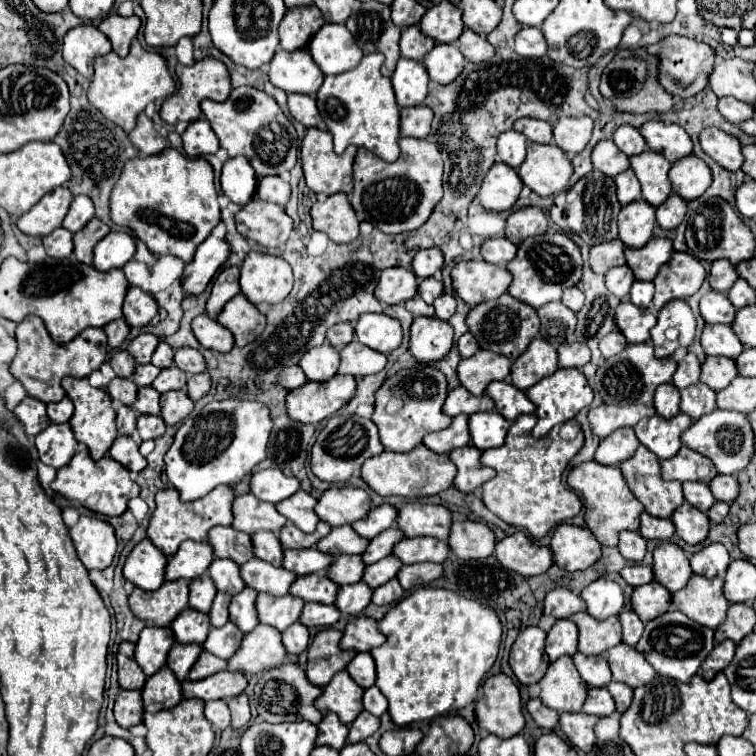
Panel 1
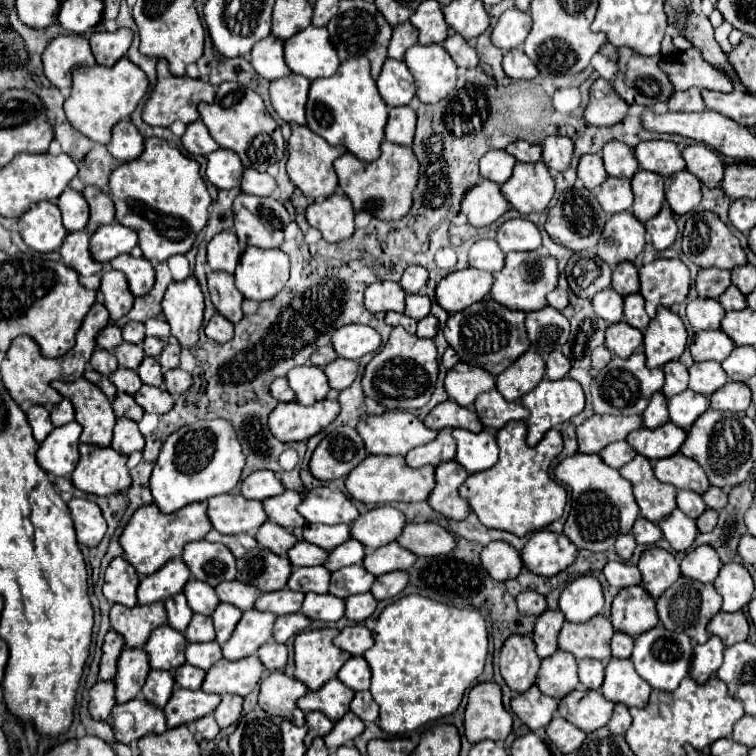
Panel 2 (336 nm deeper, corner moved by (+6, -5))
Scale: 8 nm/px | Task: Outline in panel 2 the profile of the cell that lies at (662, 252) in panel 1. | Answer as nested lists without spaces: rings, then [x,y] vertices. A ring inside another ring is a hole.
[[[621,262],[613,270],[613,290],[621,296],[639,292],[639,270],[633,262]]]

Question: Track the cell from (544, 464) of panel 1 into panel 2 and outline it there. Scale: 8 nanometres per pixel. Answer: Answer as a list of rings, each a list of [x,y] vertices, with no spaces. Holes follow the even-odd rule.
[[[524,421],[505,424],[497,432],[499,462],[485,472],[471,474],[459,488],[459,494],[471,504],[471,510],[479,516],[483,526],[505,530],[515,536],[525,536],[559,520],[567,500],[565,488],[549,476],[553,458],[557,458],[563,450],[561,432],[555,428],[549,430],[535,448],[527,446],[526,436],[527,426]]]

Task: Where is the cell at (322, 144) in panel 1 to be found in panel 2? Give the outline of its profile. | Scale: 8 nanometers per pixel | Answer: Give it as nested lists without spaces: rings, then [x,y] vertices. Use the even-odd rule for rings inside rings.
[[[291,124],[293,134],[289,138],[289,160],[287,160],[287,174],[291,182],[307,196],[307,198],[327,198],[337,190],[337,174],[333,170],[333,160],[345,154],[341,146],[329,146],[321,136],[311,132],[307,126]]]

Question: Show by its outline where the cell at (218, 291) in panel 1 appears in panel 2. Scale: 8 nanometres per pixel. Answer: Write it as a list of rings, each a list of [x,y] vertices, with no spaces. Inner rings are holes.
[[[231,230],[215,234],[213,240],[207,244],[207,262],[211,270],[223,270],[233,274],[239,256],[241,250],[237,244],[237,236]]]

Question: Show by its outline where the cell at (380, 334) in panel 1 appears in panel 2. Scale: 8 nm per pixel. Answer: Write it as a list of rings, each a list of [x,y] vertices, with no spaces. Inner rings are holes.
[[[349,324],[349,326],[339,328],[331,336],[331,346],[335,348],[337,356],[349,358],[349,360],[359,360],[361,356],[379,350],[381,336],[365,324],[363,326],[361,324]]]

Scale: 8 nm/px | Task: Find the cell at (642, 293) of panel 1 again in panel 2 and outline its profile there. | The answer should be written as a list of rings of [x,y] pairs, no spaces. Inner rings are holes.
[[[629,294],[625,296],[625,304],[623,304],[623,320],[627,324],[631,324],[633,328],[645,332],[647,324],[649,324],[649,316],[645,312],[645,304],[641,300],[641,294]]]

